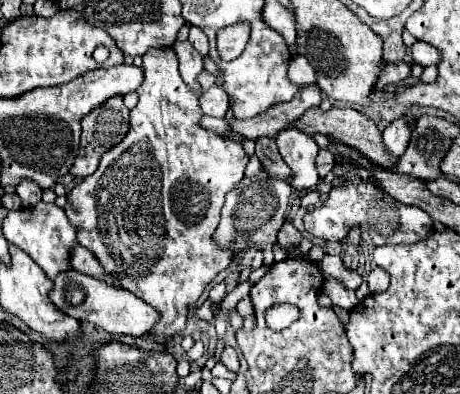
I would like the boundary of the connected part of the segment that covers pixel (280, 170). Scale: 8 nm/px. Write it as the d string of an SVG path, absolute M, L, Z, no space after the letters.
M273 137L257 139L255 141L255 153L271 178L289 179L289 167L285 165Z

